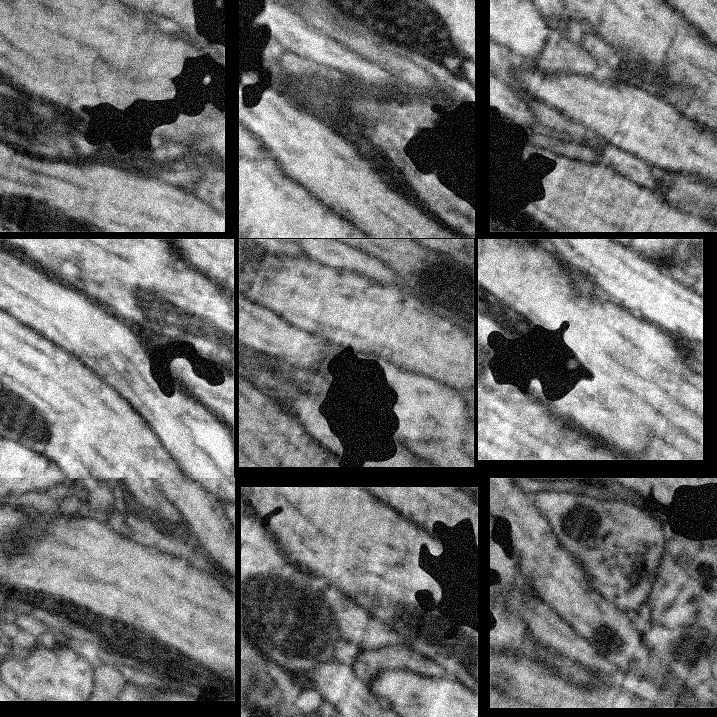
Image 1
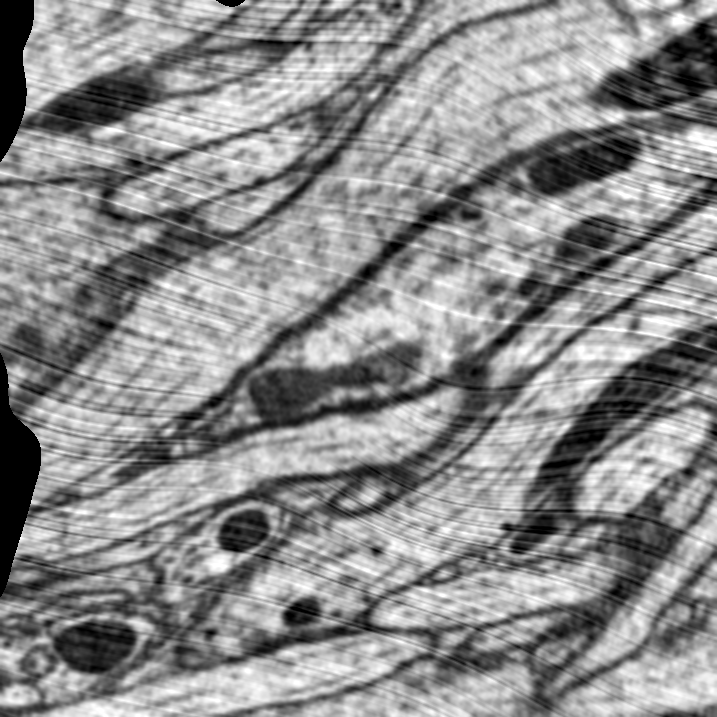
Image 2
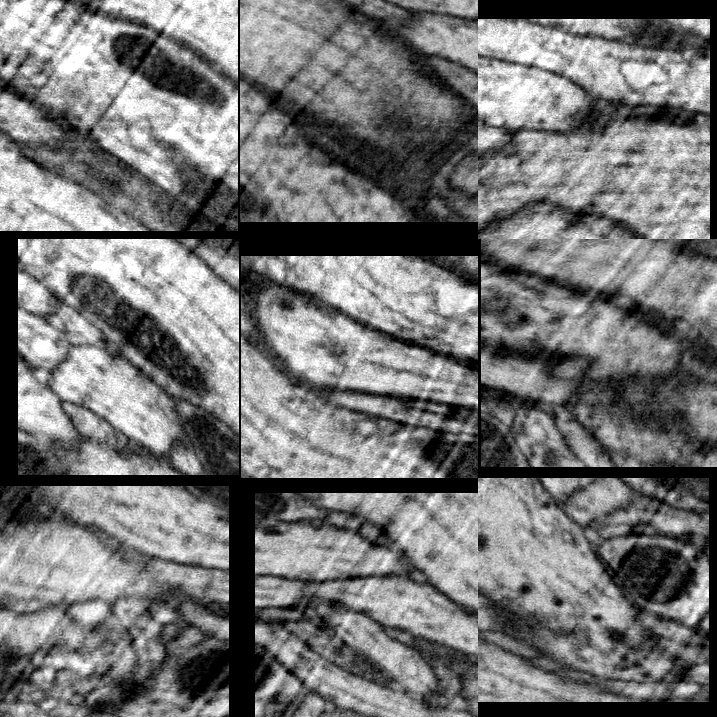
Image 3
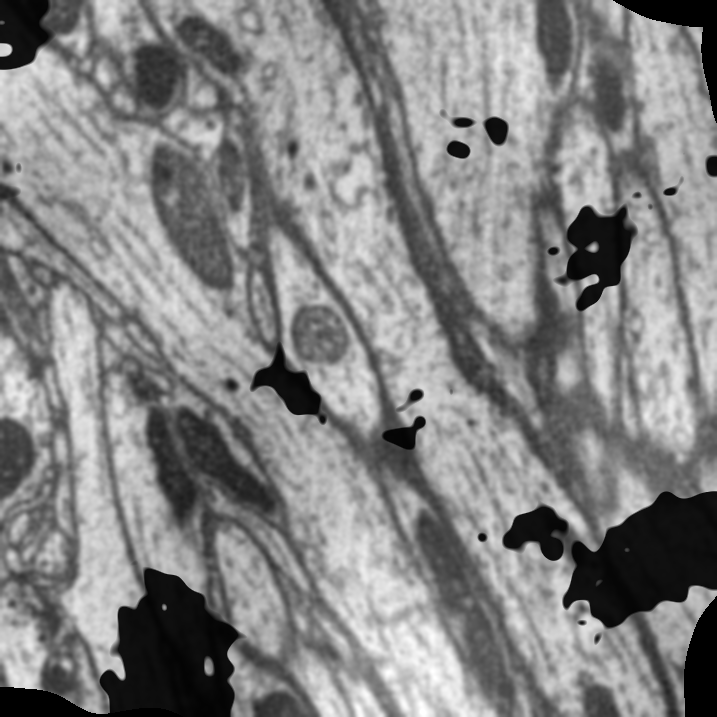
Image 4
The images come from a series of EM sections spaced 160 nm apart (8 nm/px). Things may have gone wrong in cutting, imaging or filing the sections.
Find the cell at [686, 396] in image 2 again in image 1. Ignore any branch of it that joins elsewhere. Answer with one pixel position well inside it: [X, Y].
[368, 663]

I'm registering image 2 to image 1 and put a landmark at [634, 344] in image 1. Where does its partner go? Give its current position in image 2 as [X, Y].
[397, 122]

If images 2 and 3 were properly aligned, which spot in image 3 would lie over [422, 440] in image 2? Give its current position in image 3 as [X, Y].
[337, 363]

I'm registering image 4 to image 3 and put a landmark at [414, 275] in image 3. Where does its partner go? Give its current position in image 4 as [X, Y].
[387, 237]

